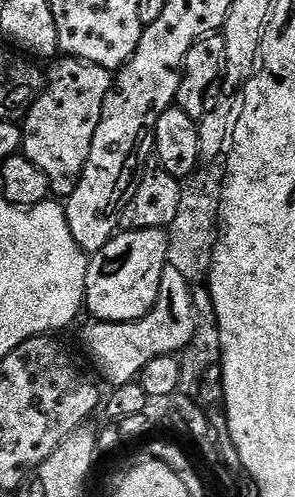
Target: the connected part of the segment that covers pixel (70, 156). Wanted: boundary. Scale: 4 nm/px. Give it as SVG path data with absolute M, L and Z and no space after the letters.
M64 56L58 57L49 67L51 68L47 70L45 88L30 108L29 115L23 120L21 150L25 158L31 160L31 164L35 164L39 172L43 172L43 176L47 176L49 189L54 195L68 196L75 192L83 176L83 168L87 164L87 156L91 156L91 140L95 140L95 128L99 128L103 104L113 86L114 75L99 64L81 62L77 58Z

